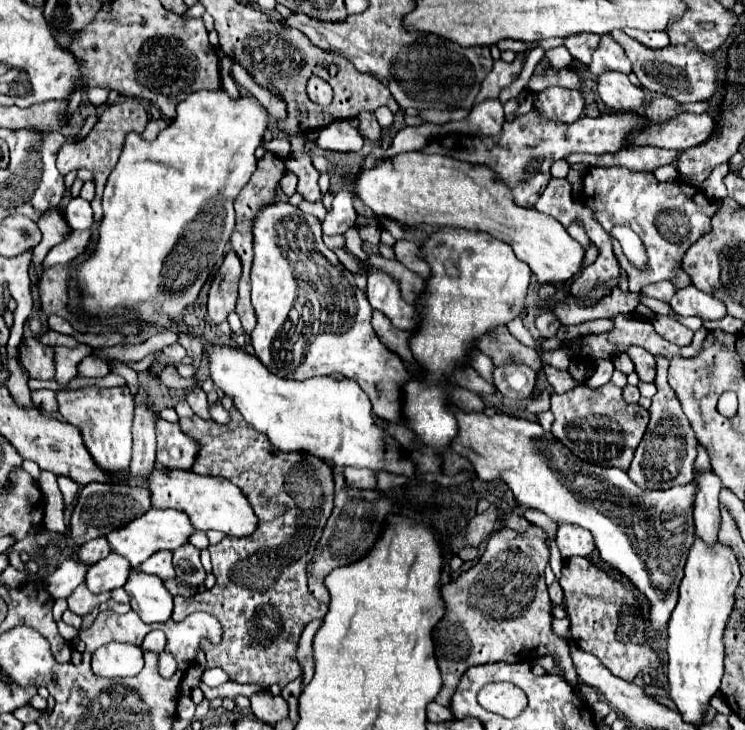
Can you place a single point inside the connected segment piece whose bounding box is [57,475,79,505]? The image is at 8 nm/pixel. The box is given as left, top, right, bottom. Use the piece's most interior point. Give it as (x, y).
(69, 488)

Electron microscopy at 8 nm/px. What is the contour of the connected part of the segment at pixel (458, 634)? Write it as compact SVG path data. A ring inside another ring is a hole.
M537 525L525 533L503 527L491 535L477 565L461 571L455 579L443 585L447 615L439 621L439 627L435 627L435 655L443 675L443 687L435 697L439 705L451 703L451 697L469 667L491 661L519 663L529 659L529 663L535 663L535 659L551 653L561 661L567 683L571 683L571 687L579 685L569 645L551 631L551 601L543 575L547 561L547 535ZM491 607L503 611L499 619L487 617L481 611Z

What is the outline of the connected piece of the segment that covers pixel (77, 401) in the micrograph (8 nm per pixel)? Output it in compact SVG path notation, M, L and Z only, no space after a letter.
M97 385L81 387L73 391L57 393L59 413L67 423L73 423L87 445L87 451L95 459L97 467L103 471L129 471L131 463L131 425L133 425L133 409L135 399L127 387L111 387L103 389Z

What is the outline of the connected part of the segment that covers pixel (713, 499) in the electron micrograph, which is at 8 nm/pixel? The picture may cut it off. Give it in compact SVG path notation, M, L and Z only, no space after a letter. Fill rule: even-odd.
M705 469L697 473L697 493L693 503L693 519L695 519L695 533L705 543L717 541L717 531L721 523L719 515L719 491L721 479L715 475L713 469Z

